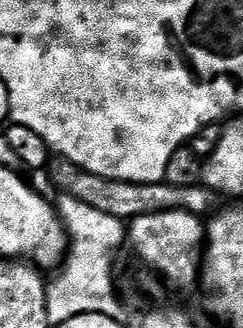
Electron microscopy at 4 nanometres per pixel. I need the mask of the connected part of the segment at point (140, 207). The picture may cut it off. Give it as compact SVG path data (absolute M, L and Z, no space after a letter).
M64 158L52 161L53 180L69 196L74 196L76 203L81 206L93 206L95 210L101 210L103 214L109 214L111 218L119 218L122 222L134 220L143 214L155 214L156 212L169 212L172 208L184 208L186 212L202 214L209 208L211 193L208 188L198 186L195 188L180 188L164 182L160 184L136 184L135 182L123 182L112 180L91 174L83 170L79 165L73 164Z

